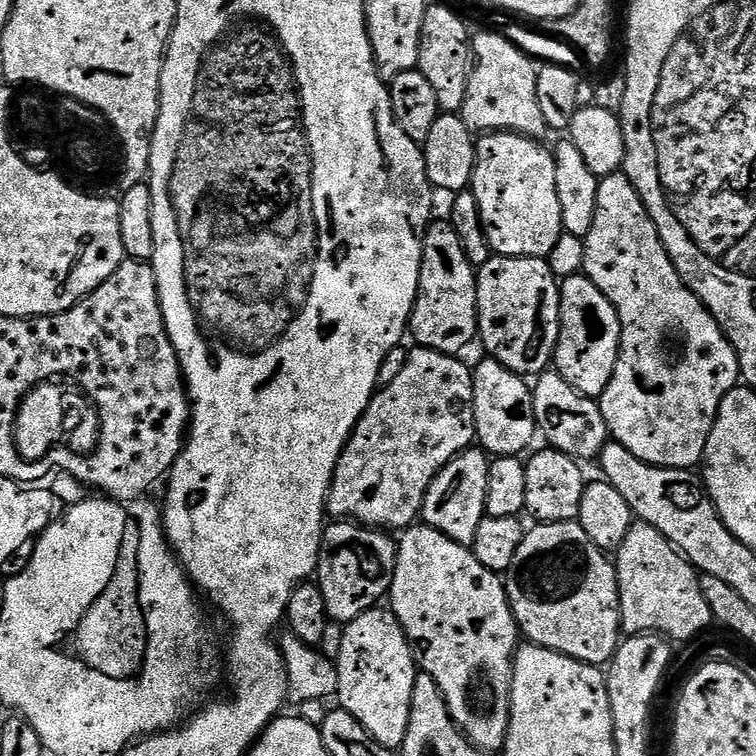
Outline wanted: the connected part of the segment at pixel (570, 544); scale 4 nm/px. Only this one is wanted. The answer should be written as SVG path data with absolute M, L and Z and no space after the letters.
M579 522L566 524L537 523L524 534L518 554L506 576L508 601L516 619L516 627L531 643L566 654L587 664L604 666L620 647L622 625L620 623L620 587L616 577L616 565L582 530Z

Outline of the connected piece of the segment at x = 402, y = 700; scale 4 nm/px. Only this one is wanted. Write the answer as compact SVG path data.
M377 606L366 610L366 614L358 614L342 633L340 656L334 661L337 670L335 695L340 698L339 707L358 718L382 746L403 749L418 675L416 658L403 626L391 610Z

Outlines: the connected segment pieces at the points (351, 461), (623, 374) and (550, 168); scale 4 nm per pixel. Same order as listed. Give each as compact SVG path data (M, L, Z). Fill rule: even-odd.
M413 347L406 366L402 366L402 374L373 395L342 450L332 489L328 491L327 515L377 530L404 530L415 525L424 511L424 495L428 493L433 478L455 456L473 447L476 440L473 375L473 369L467 368L455 355Z
M617 174L603 177L600 180L594 226L590 226L590 234L583 237L583 242L586 250L583 275L589 276L594 282L594 286L598 286L598 290L602 290L602 294L606 294L606 298L610 298L610 302L616 307L616 313L620 319L620 353L618 354L618 362L616 363L614 374L606 386L606 390L598 398L598 403L602 410L602 418L606 418L609 437L615 443L621 444L626 450L630 450L630 454L634 454L634 458L638 458L647 464L652 464L655 468L695 469L697 467L695 464L699 465L704 459L708 435L714 426L718 410L722 406L722 398L726 398L726 394L730 394L730 390L737 387L738 381L741 379L740 363L736 357L736 351L732 349L731 342L725 338L724 331L720 329L719 322L712 317L708 307L688 289L687 284L684 283L683 278L678 274L674 262L668 257L662 238L642 202L642 198L638 194L638 190L628 181L627 176Z
M489 132L481 135L476 140L476 165L472 171L472 182L470 191L474 194L474 198L478 202L478 210L480 217L484 223L484 233L488 239L488 247L495 255L498 256L539 256L547 258L550 250L554 250L554 246L558 243L558 238L564 235L564 227L562 226L562 206L558 206L558 186L554 182L554 170L556 169L556 157L551 151L548 152L543 148L539 139L531 136L522 136L518 132Z

